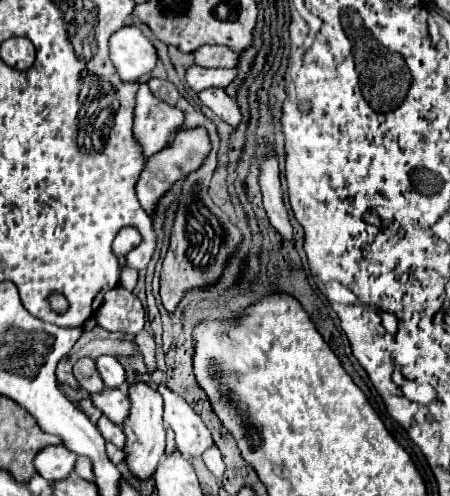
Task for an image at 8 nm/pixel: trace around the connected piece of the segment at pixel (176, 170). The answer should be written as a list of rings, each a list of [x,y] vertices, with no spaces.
[[[190,129],[190,131],[178,131],[174,134],[172,141],[168,143],[168,147],[164,147],[164,151],[154,153],[144,163],[144,171],[140,173],[140,179],[136,183],[136,195],[138,195],[140,205],[148,213],[152,213],[156,201],[170,189],[170,185],[174,181],[182,179],[184,175],[188,175],[190,171],[198,169],[208,151],[210,151],[210,141],[208,141],[208,135],[206,135],[204,129]]]

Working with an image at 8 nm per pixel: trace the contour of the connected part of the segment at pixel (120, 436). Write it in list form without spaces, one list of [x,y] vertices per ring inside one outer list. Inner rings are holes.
[[[102,417],[100,421],[98,421],[98,429],[100,429],[100,433],[102,433],[102,437],[106,439],[106,441],[110,441],[110,443],[114,443],[116,447],[124,447],[124,443],[126,443],[126,437],[124,437],[124,433],[122,433],[122,427],[120,425],[116,425],[116,423],[112,423],[108,417]]]

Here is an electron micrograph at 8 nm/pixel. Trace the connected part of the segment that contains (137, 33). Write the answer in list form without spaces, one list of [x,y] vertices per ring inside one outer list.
[[[126,25],[112,35],[110,57],[124,81],[136,81],[144,73],[152,71],[156,65],[156,49],[150,39],[136,27]]]

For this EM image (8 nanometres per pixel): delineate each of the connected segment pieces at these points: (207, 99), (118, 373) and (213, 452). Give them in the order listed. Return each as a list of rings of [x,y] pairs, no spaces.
[[[208,87],[204,91],[198,93],[198,99],[210,107],[220,119],[224,119],[226,123],[230,123],[232,127],[236,127],[240,123],[240,111],[238,111],[238,105],[226,95],[224,89],[218,89],[218,87]]]
[[[104,355],[104,357],[96,359],[96,369],[106,387],[120,387],[126,381],[126,373],[124,373],[122,365],[116,361],[116,357]]]
[[[212,445],[208,451],[204,451],[202,461],[206,463],[206,467],[208,467],[218,479],[222,477],[222,473],[224,473],[224,463],[222,463],[222,455],[220,455],[220,451],[216,449],[216,445]]]

